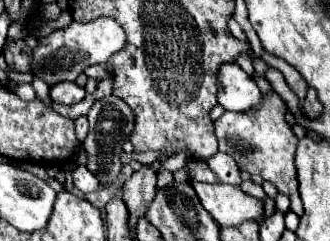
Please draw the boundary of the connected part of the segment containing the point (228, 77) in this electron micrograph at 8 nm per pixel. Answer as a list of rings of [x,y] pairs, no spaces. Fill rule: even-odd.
[[[222,64],[218,70],[220,88],[218,88],[218,104],[230,112],[246,112],[262,100],[262,92],[256,82],[238,66],[238,64]]]

